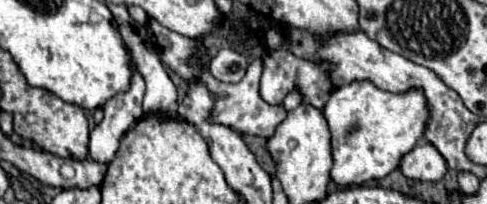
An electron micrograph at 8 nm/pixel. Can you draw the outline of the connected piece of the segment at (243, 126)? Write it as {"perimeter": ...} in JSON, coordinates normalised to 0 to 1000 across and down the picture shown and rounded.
{"perimeter":[[[522,284],[509,324],[505,373],[489,402],[489,412],[460,412],[448,402],[427,343],[419,343],[415,363],[415,402],[427,422],[427,441],[435,461],[444,461],[444,500],[439,500],[439,569],[435,598],[448,608],[464,608],[472,627],[480,627],[493,657],[517,657],[517,667],[542,667],[554,676],[567,637],[567,618],[587,578],[587,539],[583,520],[554,520],[538,490],[534,471],[534,373],[538,373],[538,294]]]}

